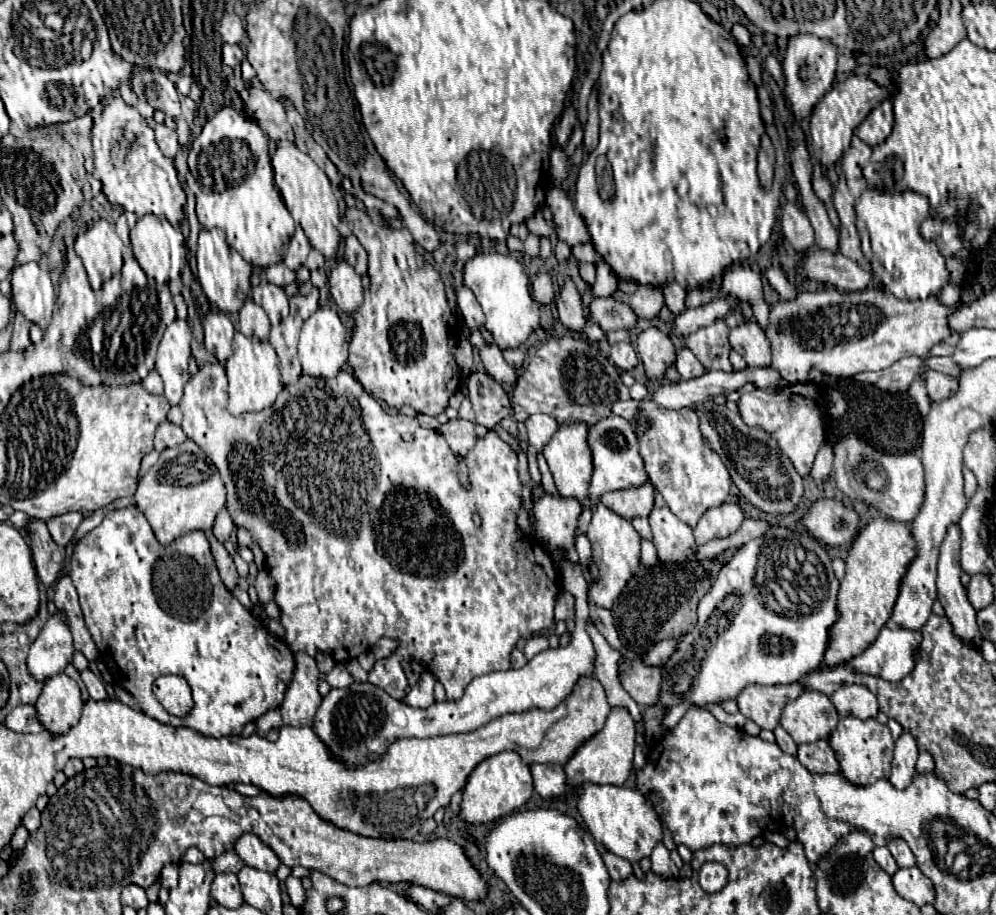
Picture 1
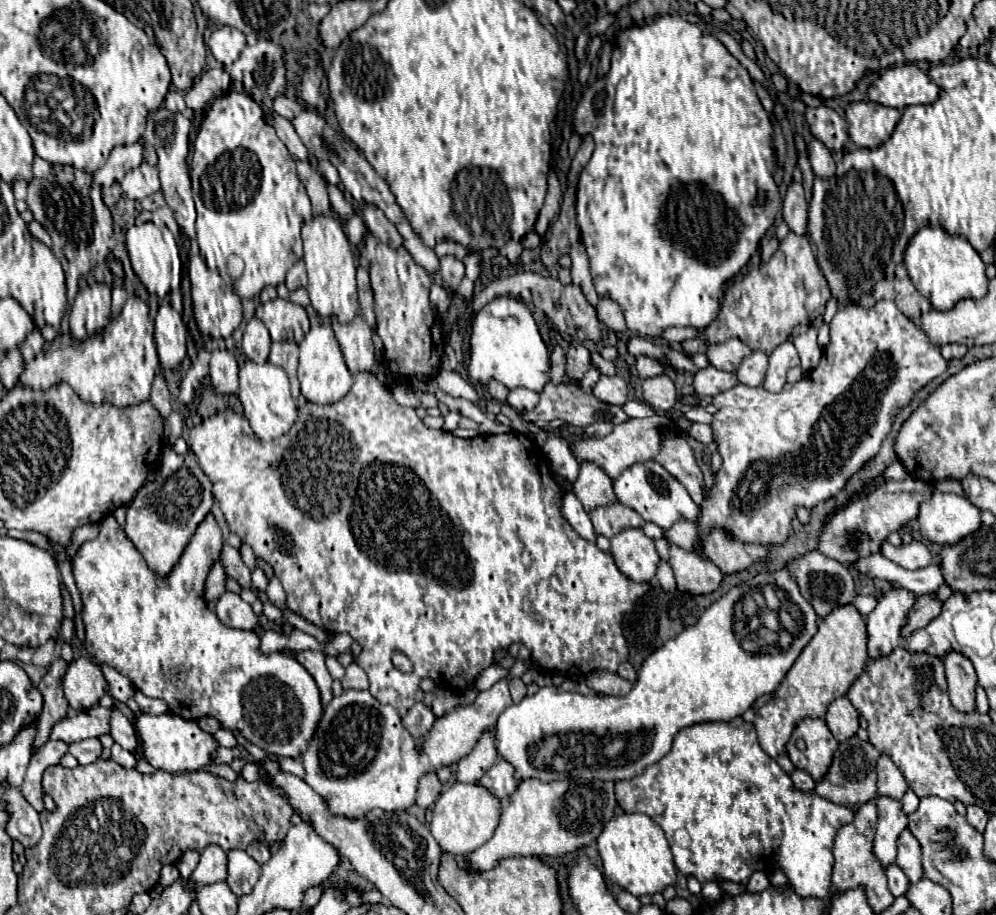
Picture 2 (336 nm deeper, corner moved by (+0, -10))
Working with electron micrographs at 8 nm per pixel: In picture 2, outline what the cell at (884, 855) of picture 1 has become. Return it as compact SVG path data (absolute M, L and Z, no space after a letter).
M892 863L892 865L886 869L886 875L888 875L888 889L890 889L890 893L892 893L894 897L904 895L906 889L908 889L908 885L910 885L910 881L908 881L908 877L902 873L902 869L900 869L896 863Z

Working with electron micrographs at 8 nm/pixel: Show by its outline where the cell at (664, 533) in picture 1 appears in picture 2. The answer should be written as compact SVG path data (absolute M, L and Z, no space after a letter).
M670 543L668 563L674 569L676 585L680 591L692 591L694 595L706 595L706 593L712 593L722 581L722 573L712 561L706 561L698 553L684 551L676 547L674 543Z

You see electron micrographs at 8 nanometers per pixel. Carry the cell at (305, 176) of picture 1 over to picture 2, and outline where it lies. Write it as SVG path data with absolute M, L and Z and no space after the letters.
M334 215L312 217L310 221L302 223L302 241L312 307L318 311L318 315L336 315L342 323L352 321L360 309L356 295L356 265L342 223Z

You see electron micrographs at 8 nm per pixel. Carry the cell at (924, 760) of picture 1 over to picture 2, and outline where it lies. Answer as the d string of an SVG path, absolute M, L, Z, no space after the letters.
M908 789L906 793L904 793L904 797L902 797L902 807L904 807L904 813L914 813L916 809L918 809L918 803L920 803L920 799L916 797L916 793L912 791L912 789Z

